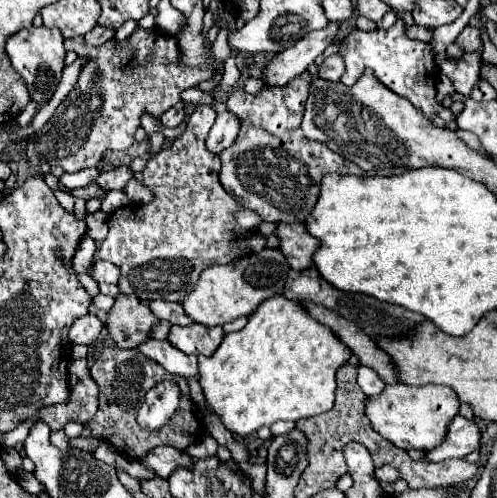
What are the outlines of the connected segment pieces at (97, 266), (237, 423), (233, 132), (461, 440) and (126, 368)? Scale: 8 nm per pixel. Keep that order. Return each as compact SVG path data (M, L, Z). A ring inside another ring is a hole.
M94 260L92 262L92 270L90 276L96 282L108 282L108 284L116 284L118 282L118 268L106 260Z
M272 296L250 314L242 330L226 334L212 356L198 356L198 382L206 404L224 428L244 438L278 420L298 422L300 418L318 416L330 410L334 406L334 374L350 356L352 352L346 344L342 344L330 328L314 322L298 302L284 296Z
M220 112L208 134L206 148L214 154L220 154L222 150L234 144L236 136L238 136L238 120L234 120L230 112Z
M456 416L448 424L448 432L444 440L430 450L424 450L424 460L428 462L444 462L450 458L464 458L466 454L478 450L480 442L480 430L476 422L468 422L462 416Z
M104 348L92 368L90 368L90 376L92 380L98 384L100 396L98 396L98 412L92 416L90 422L86 422L86 426L92 430L92 436L104 442L110 442L116 452L120 452L122 456L140 460L144 458L152 448L168 444L168 446L176 446L178 450L184 450L186 446L190 446L198 436L200 436L200 422L196 420L192 406L190 406L190 394L186 394L186 398L182 398L180 406L186 406L186 410L176 410L176 418L186 418L184 420L170 420L166 426L158 428L158 430L142 430L136 422L136 412L146 396L146 392L150 388L154 388L156 384L170 380L178 386L186 386L186 380L182 376L174 376L170 372L166 372L162 366L158 366L154 360L146 358L144 354L140 354L138 350L122 350L122 348ZM184 434L186 434L186 442L184 442Z

